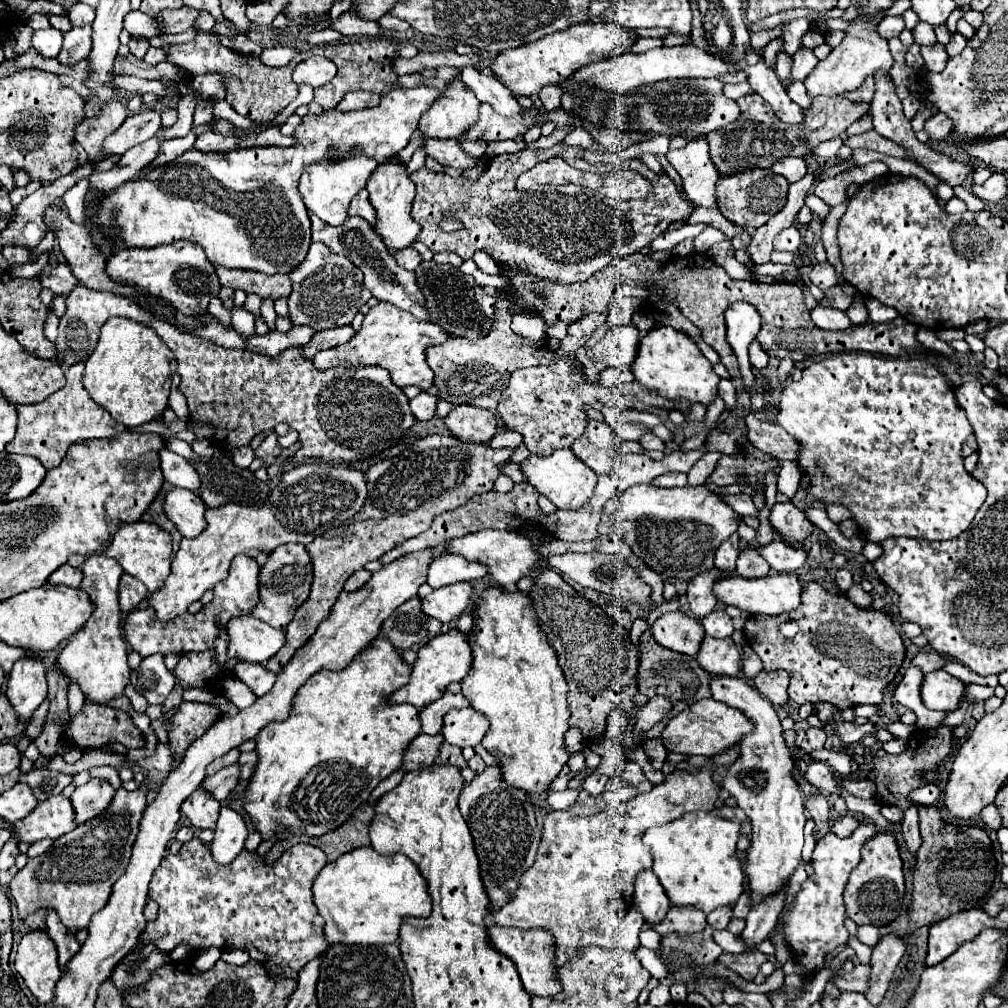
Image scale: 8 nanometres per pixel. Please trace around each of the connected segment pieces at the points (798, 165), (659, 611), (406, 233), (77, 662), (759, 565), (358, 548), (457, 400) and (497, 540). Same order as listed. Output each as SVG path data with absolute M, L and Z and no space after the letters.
M785 156L781 160L777 160L771 170L775 170L775 174L781 174L787 178L787 182L797 182L799 178L803 178L803 174L807 172L807 164L803 162L803 158L799 156Z
M678 599L664 601L660 606L654 609L648 616L648 628L643 632L641 636L641 654L639 654L639 672L637 672L637 688L641 694L653 698L653 696L665 696L673 702L673 708L671 712L659 722L659 726L653 726L651 730L647 730L643 734L643 742L647 740L653 740L661 734L661 728L667 720L671 720L671 714L675 712L683 712L685 708L689 708L691 704L703 700L703 698L711 698L711 688L709 688L709 676L705 674L705 670L699 668L699 664L695 662L695 658L691 656L685 656L685 654L679 654L679 652L673 652L669 648L663 648L661 644L655 642L651 627L653 623L663 614L667 612L673 612L679 610L680 603Z
M391 160L381 164L375 174L367 182L367 192L369 192L369 202L377 212L377 222L375 222L375 234L381 236L383 244L387 246L389 254L393 256L395 252L411 246L421 232L421 226L411 218L411 204L415 198L415 184L405 172L405 166L399 160Z
M93 554L81 564L83 582L81 590L87 592L89 600L93 602L95 610L83 630L79 630L69 644L61 650L55 664L71 678L79 682L79 688L83 690L85 698L97 704L105 704L111 698L123 696L123 688L129 684L131 668L127 664L127 646L121 636L121 610L117 602L117 590L119 590L119 578L123 574L123 568L113 558L107 558L105 554Z
M743 550L737 558L737 568L735 572L743 578L763 578L769 574L769 564L761 558L761 554L757 550Z
M425 436L413 442L395 458L381 460L369 466L367 474L367 500L365 506L351 518L351 522L331 528L307 546L313 560L313 586L307 602L299 606L291 626L287 628L287 642L279 654L267 660L265 668L279 674L293 654L315 634L317 626L329 616L345 580L361 570L367 562L379 560L393 546L403 540L425 532L437 514L461 506L475 494L489 492L499 476L499 462L511 456L511 448L493 450L489 446L459 442L449 436Z
M501 306L501 308L495 310L495 330L487 338L479 338L479 340L449 338L443 344L427 348L427 364L435 372L435 382L433 384L439 390L439 394L437 394L439 398L443 398L451 404L471 404L471 406L477 406L477 408L495 410L495 406L499 404L499 394L505 388L505 380L509 380L509 376L517 368L527 368L527 366L537 366L537 364L551 364L555 360L555 350L559 350L559 342L553 340L553 338L545 338L545 340L535 342L535 344L525 342L521 336L517 336L509 328L511 316L513 316L513 310Z
M481 530L481 532L475 532L475 534L467 534L467 536L463 536L463 538L453 538L453 540L449 542L449 550L451 550L453 554L457 552L457 554L469 558L469 560L485 562L485 564L489 566L491 578L495 578L503 588L509 588L507 592L517 592L517 588L515 588L517 580L523 578L523 576L527 576L533 568L539 566L539 554L537 554L537 550L533 548L533 542L537 542L537 540L529 540L529 538L525 538L525 536L517 534L517 532L507 532L507 530Z

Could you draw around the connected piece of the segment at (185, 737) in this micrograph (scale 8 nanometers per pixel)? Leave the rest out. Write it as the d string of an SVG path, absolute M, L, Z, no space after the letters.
M181 702L179 710L171 716L171 726L167 728L169 734L169 748L179 758L187 750L187 746L205 734L213 722L219 718L219 708L211 704L199 702Z

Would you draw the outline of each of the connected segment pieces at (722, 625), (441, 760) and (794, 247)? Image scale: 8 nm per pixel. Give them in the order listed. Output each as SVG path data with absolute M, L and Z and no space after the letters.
M713 610L701 620L701 624L705 626L707 636L713 636L713 638L729 638L735 630L733 620L727 616L725 610Z
M443 742L441 748L439 748L439 756L435 758L435 764L453 764L457 768L465 768L467 766L467 760L463 758L461 748Z
M795 226L783 230L783 234L779 234L779 238L775 238L775 250L797 252L799 248L801 248L801 232Z

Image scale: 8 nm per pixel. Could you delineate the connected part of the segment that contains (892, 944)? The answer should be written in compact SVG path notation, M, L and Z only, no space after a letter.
M887 936L883 938L875 948L871 956L871 974L869 974L869 988L863 992L865 998L873 1004L879 1006L883 1000L889 982L893 978L893 972L905 952L905 944L901 938Z

